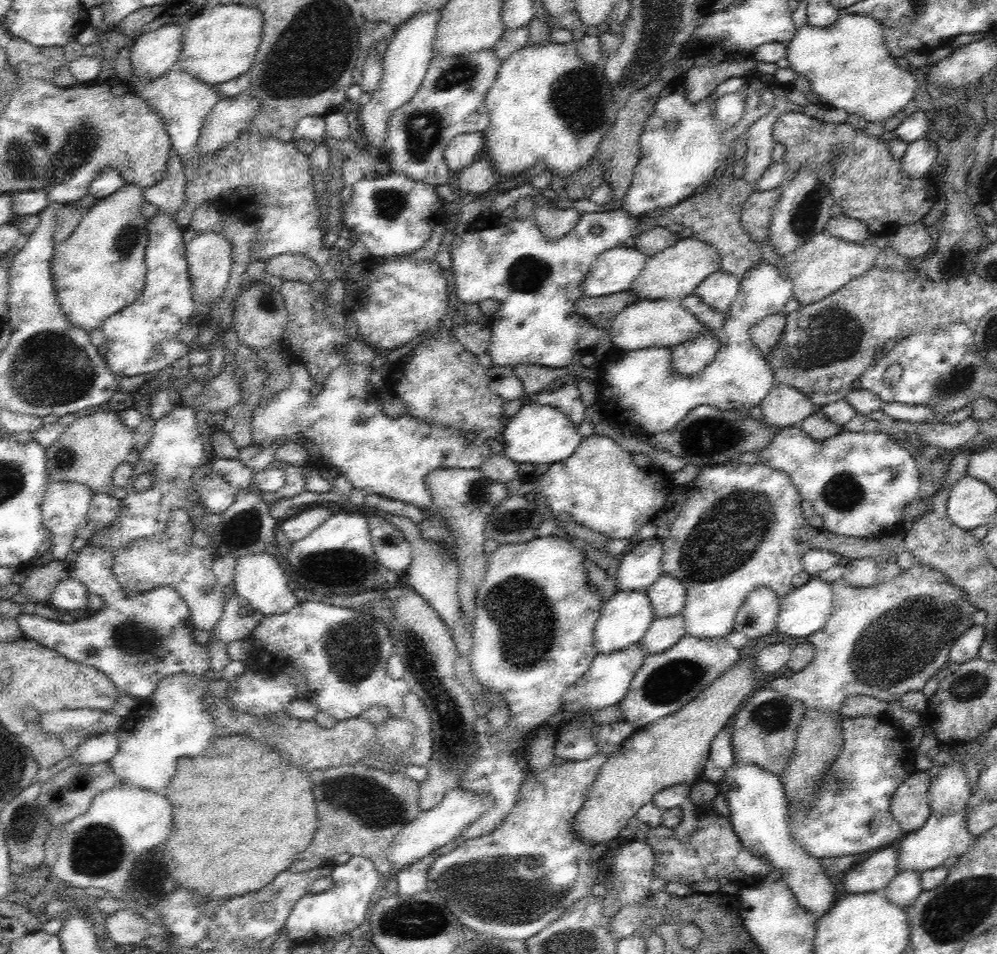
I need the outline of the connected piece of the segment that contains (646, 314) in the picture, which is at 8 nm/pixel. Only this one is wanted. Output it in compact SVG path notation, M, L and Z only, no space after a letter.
M640 299L635 304L626 306L616 317L608 329L608 337L613 347L620 350L634 350L638 348L675 347L686 340L692 340L704 329L702 323L696 320L687 309L682 307L682 300Z

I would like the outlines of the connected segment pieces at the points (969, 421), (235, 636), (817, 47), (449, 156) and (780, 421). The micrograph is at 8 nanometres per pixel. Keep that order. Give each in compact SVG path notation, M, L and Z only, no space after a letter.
M970 416L966 420L962 420L962 422L948 422L944 420L930 423L895 423L897 430L901 430L910 436L918 434L923 443L940 447L944 451L953 452L955 449L964 446L964 444L972 442L974 436L980 432L981 421Z
M230 591L222 616L210 635L212 642L219 642L219 644L222 642L228 645L230 642L243 640L256 628L263 618L263 614L261 612L253 612L242 617L238 614L240 607L240 597Z
M844 14L824 28L807 22L787 45L785 58L797 75L809 80L822 106L842 108L867 122L887 120L904 110L918 88L910 67L890 54L880 23L864 15Z
M482 132L462 133L455 136L446 146L445 160L452 174L456 175L474 163L478 152L484 150Z
M774 385L759 404L762 420L778 427L792 426L801 423L814 413L817 406L796 388Z

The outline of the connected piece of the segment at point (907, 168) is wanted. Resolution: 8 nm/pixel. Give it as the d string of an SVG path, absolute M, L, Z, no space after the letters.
M918 138L914 142L908 143L906 152L901 159L903 174L907 177L920 178L930 174L930 170L938 160L938 145L933 141Z

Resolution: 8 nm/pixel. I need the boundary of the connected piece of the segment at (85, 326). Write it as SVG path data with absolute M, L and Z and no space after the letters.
M126 183L124 188L120 188L118 192L114 192L114 195L108 196L107 198L100 199L97 201L92 201L90 210L87 214L82 217L82 220L76 226L76 229L72 232L72 235L64 240L60 245L56 245L54 249L54 256L51 262L51 271L52 271L52 280L54 283L54 288L56 291L57 302L62 310L62 313L77 329L78 332L82 332L88 335L88 333L94 328L100 328L106 319L109 319L110 316L117 314L122 311L122 308L134 304L140 296L142 296L142 291L144 285L146 284L146 275L147 275L147 266L145 263L145 250L148 246L148 219L142 215L142 206L145 203L143 196L143 189L135 186L134 184Z

